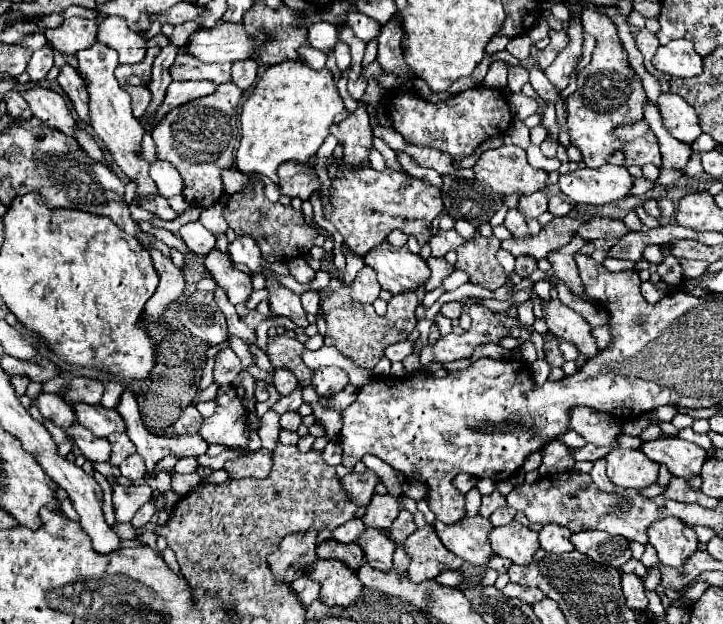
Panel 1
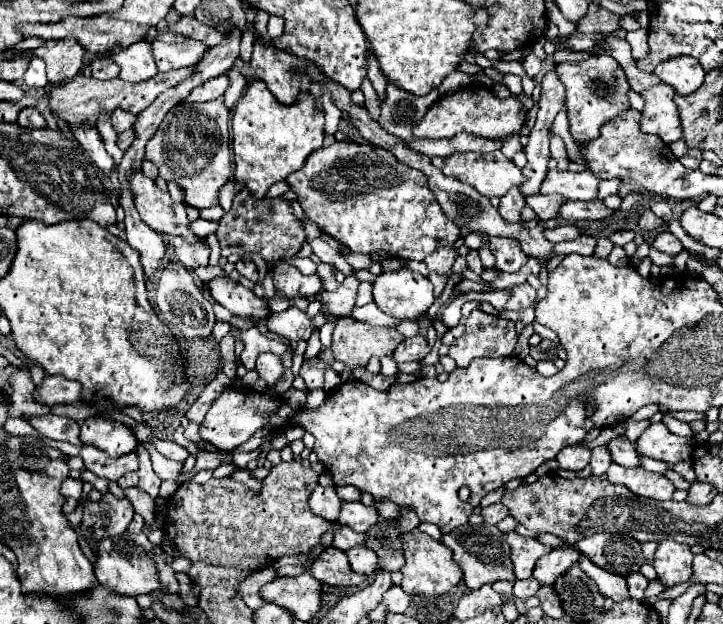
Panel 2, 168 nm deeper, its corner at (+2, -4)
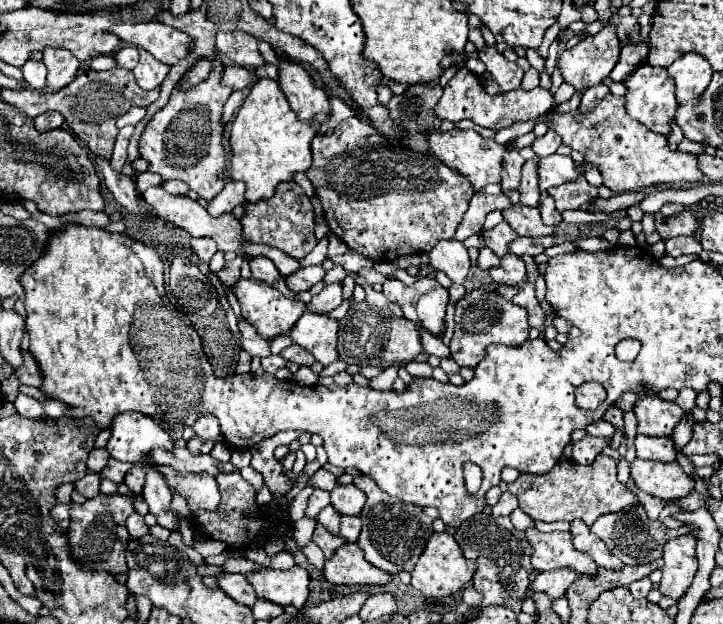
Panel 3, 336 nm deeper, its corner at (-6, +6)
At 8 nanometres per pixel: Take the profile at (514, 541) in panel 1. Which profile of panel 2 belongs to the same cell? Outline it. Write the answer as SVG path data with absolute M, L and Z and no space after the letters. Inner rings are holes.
M506 533L506 541L510 545L510 551L512 551L512 563L514 563L514 573L516 573L516 579L530 579L532 577L532 569L534 569L534 563L546 555L548 551L552 551L552 547L536 541L536 539L528 539L528 537L522 537L518 533Z

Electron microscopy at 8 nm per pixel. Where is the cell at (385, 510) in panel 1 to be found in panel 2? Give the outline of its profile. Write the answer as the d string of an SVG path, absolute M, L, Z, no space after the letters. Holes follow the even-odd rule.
M360 501L342 503L338 515L338 523L352 527L356 533L364 533L370 525L376 523L376 519L380 519L378 511L374 507L364 507Z

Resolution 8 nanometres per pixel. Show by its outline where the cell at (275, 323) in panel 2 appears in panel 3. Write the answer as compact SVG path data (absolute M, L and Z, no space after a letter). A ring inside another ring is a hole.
M306 311L298 323L288 333L294 343L314 353L316 361L320 361L324 367L338 359L336 349L336 337L338 337L338 321L328 319L324 315L316 315L312 311Z

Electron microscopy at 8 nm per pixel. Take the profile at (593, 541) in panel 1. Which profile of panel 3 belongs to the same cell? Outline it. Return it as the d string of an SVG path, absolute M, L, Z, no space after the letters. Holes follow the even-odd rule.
M642 505L636 509L626 509L624 513L604 515L590 527L590 531L594 535L598 535L606 543L606 547L612 551L612 555L620 557L620 561L624 561L626 565L652 563L652 561L662 557L662 545L666 541L680 535L693 535L687 526L681 526L679 529L668 529L660 521L650 521Z

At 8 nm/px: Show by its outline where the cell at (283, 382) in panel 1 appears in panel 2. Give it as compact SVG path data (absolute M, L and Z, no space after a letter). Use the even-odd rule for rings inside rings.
M260 353L258 359L256 359L256 369L258 369L258 375L268 385L274 385L280 379L280 375L284 373L284 367L280 363L280 357L276 357L272 353Z

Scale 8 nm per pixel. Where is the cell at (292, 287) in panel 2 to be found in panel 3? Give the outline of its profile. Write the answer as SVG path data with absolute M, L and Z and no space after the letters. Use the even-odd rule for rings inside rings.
M314 265L314 267L304 267L304 269L298 269L296 273L288 275L286 277L286 285L300 293L300 291L308 291L312 285L316 285L318 281L324 279L324 267L322 265Z

